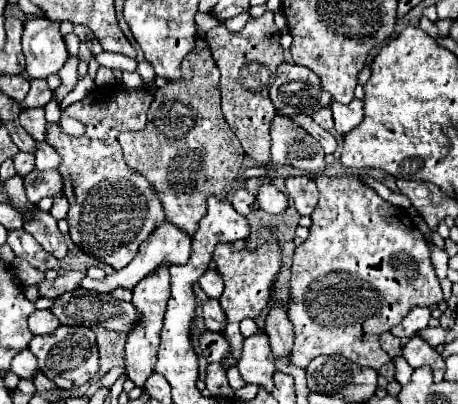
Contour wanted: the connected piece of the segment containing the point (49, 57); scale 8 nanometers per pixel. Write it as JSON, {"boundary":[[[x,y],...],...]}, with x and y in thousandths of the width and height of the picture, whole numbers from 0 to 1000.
{"boundary":[[[57,40],[48,124],[57,139],[57,183],[66,193],[105,193],[148,149],[148,129],[127,74],[127,54],[105,45]]]}

